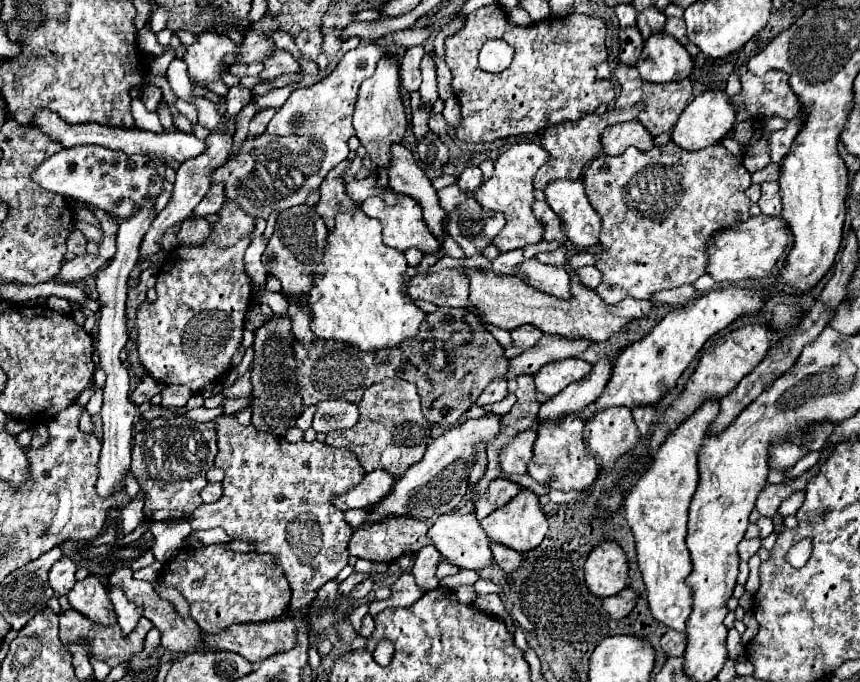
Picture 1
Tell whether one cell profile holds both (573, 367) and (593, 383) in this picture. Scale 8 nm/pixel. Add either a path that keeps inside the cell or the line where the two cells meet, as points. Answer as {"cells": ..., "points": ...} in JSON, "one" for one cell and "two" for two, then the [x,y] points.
{"cells":"two","points":[[550,398],[563,392],[570,384],[585,378],[592,371],[593,365]]}

